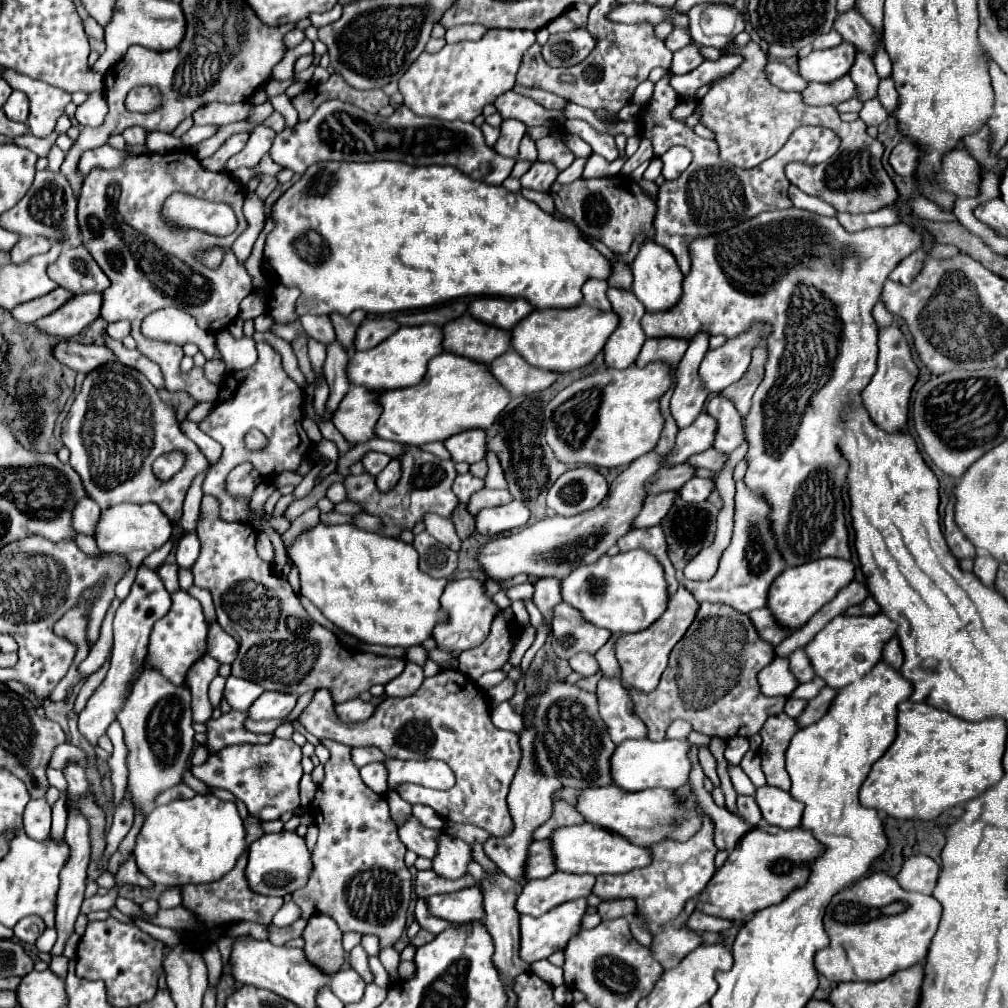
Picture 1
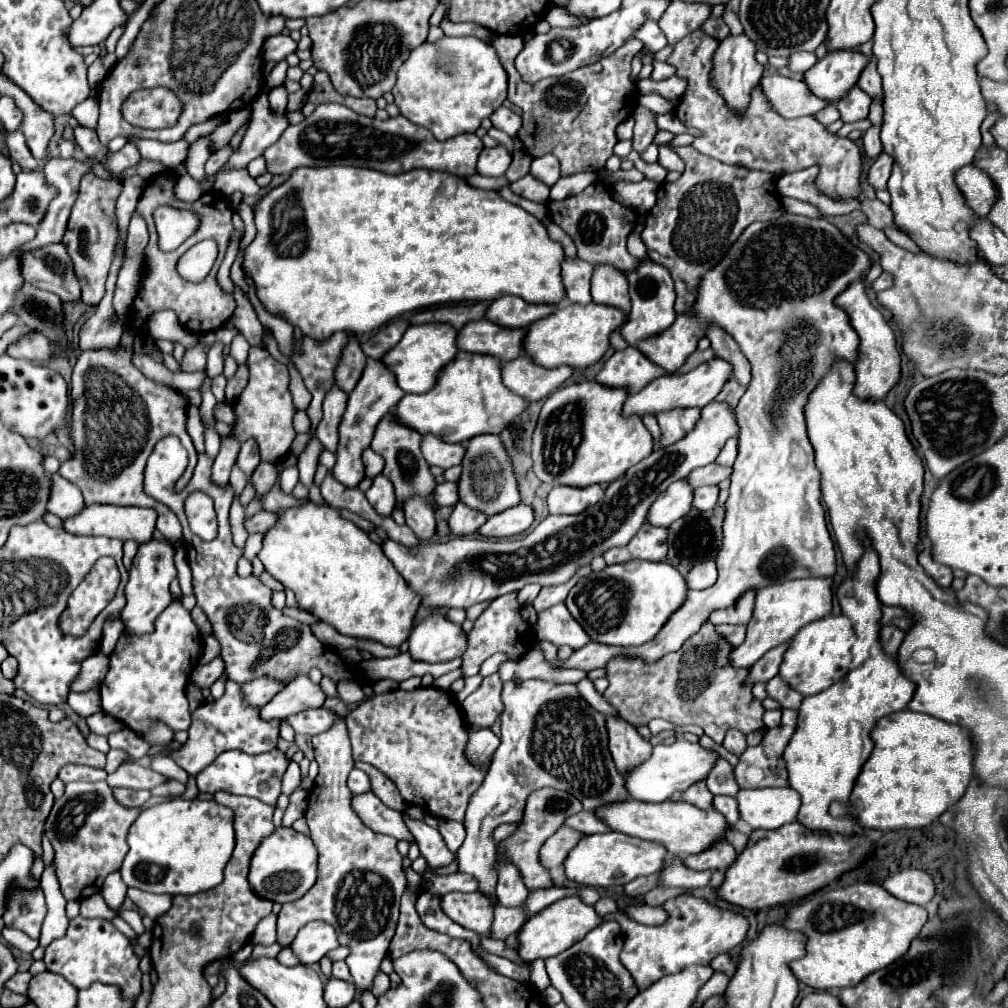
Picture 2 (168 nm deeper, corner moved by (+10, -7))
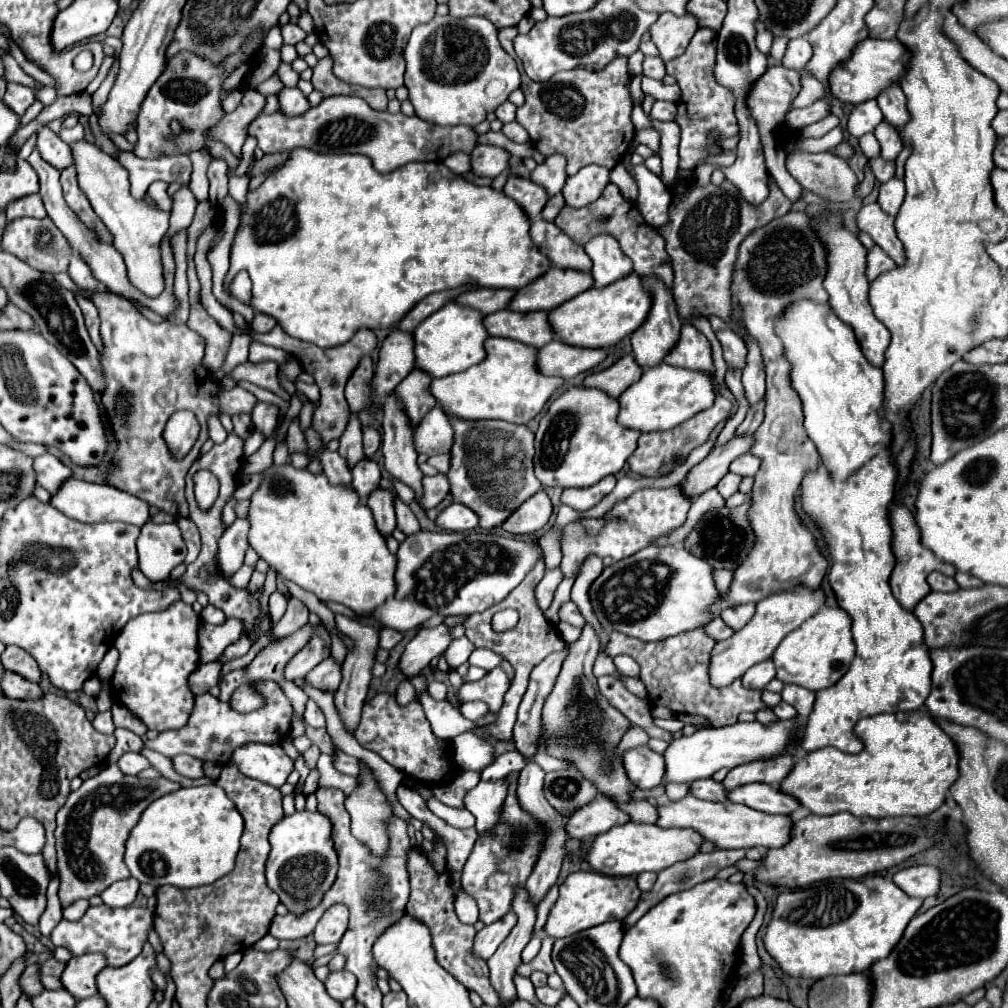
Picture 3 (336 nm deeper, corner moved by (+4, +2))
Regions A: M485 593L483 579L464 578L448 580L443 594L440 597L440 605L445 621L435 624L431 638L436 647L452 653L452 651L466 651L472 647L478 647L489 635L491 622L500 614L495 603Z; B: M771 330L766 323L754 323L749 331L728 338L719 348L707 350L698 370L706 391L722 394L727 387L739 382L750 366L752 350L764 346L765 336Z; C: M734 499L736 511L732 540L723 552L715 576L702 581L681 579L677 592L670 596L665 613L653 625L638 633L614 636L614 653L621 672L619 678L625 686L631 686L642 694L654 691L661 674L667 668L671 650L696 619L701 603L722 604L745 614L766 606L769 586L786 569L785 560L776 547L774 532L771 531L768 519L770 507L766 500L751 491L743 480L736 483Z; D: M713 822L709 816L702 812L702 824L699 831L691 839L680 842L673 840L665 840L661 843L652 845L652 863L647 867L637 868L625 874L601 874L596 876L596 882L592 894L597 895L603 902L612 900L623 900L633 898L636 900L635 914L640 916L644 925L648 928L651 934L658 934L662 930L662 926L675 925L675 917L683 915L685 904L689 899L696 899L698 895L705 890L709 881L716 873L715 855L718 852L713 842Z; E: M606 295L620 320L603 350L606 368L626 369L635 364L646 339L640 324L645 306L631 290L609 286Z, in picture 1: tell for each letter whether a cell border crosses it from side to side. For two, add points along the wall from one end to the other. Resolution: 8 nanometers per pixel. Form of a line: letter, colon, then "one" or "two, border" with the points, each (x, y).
A: one
B: one
C: two, border (681, 583), (690, 591), (699, 604)
D: one
E: one

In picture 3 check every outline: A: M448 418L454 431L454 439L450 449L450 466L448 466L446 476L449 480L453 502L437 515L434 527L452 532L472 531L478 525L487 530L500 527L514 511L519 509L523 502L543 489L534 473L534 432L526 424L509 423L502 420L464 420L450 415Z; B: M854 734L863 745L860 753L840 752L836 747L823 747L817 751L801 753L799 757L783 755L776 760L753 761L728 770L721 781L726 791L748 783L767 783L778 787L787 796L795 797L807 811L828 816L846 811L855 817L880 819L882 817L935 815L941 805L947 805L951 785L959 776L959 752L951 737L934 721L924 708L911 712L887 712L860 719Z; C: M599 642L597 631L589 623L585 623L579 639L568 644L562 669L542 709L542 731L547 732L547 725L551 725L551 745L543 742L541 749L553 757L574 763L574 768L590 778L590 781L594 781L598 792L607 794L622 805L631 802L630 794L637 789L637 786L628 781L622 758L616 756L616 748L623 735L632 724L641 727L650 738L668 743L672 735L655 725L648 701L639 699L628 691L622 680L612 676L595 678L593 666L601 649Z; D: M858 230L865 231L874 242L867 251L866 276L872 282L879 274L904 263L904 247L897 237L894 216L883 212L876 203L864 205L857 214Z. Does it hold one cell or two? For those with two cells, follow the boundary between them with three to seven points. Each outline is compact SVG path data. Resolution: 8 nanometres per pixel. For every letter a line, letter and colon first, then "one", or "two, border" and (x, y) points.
A: two, border (453, 502), (464, 504), (478, 518), (479, 524)
B: two, border (797, 757), (788, 772), (778, 786)
C: two, border (597, 678), (598, 691), (631, 724)
D: two, border (874, 244), (876, 243), (895, 264)

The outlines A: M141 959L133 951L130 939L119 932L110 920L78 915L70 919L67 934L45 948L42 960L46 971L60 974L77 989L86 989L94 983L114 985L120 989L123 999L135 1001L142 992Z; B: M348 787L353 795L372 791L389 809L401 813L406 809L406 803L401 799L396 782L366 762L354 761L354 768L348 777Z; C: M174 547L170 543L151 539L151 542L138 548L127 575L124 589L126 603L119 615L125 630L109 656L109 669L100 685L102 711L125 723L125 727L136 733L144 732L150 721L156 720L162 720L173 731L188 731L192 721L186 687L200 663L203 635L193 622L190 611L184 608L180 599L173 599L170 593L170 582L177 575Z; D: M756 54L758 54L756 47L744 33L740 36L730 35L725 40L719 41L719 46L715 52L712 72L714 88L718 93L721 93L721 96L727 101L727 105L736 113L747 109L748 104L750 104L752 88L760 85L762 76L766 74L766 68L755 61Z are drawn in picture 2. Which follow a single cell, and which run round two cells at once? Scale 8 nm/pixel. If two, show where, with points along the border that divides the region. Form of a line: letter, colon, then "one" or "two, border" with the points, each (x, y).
A: one
B: two, border (354, 768), (356, 767), (366, 774), (372, 790)
C: two, border (174, 599), (156, 618), (152, 631), (139, 635), (124, 633)
D: one

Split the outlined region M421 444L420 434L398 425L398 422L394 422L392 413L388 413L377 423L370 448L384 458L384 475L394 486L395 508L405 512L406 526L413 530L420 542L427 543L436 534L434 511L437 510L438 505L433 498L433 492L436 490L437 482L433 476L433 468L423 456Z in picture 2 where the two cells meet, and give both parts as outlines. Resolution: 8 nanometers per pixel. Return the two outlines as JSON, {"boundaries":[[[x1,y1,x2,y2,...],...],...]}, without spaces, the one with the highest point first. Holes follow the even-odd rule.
{"boundaries":[[[392,413,386,414,375,427,374,436,370,448,373,452,384,458,384,475,393,483,396,501,395,508,403,509,403,505,415,497,422,498,426,505,437,510,437,501,433,498,437,482,433,476,433,468,429,461,425,460,421,450,422,436,414,433,411,429,406,429,403,425,394,422]],[[415,497,403,505,406,526,417,535,420,542,429,542,436,534,436,519,433,509,422,498]]]}

